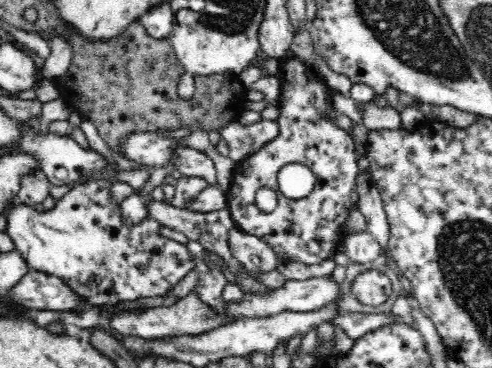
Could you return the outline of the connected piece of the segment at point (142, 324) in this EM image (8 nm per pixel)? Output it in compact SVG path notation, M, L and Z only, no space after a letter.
M194 288L188 295L170 306L120 313L105 323L116 329L119 335L136 335L144 339L164 339L164 337L180 337L182 335L204 335L212 329L232 323L232 318L218 314L210 304L200 298L200 294Z

